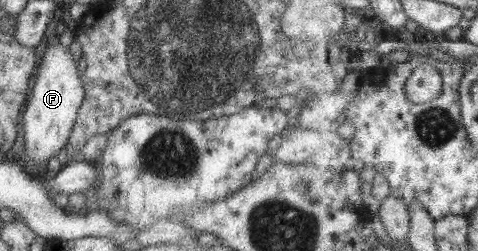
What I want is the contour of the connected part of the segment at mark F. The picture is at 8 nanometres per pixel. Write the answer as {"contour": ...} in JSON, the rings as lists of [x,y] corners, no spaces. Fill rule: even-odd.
{"contour":[[[53,43],[45,47],[34,85],[30,90],[30,98],[24,102],[26,110],[22,114],[22,130],[24,140],[24,159],[29,168],[44,173],[47,160],[56,157],[70,136],[78,107],[83,96],[84,87],[81,77],[78,76],[77,61],[74,60],[68,49],[60,43]]]}

